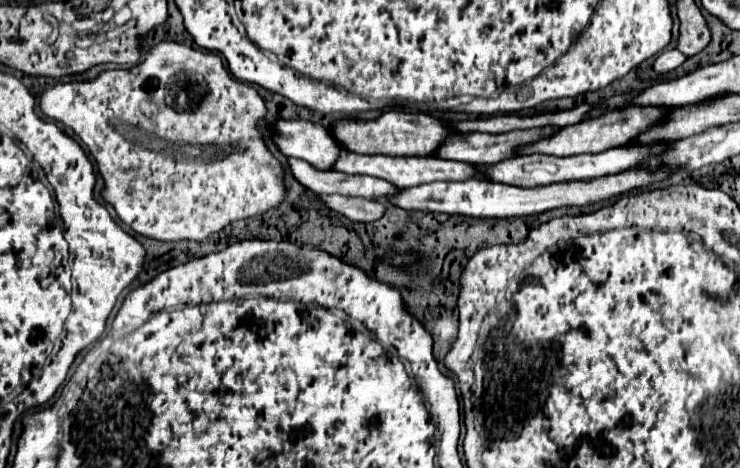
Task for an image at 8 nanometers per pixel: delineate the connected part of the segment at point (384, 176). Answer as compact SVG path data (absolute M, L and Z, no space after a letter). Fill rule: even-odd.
M343 152L339 160L333 164L335 170L345 172L345 174L367 174L375 176L381 180L391 182L397 188L407 188L407 186L419 186L427 182L437 182L437 180L467 180L467 178L479 178L485 180L483 174L475 170L473 164L465 162L451 162L451 160L441 160L441 158L403 158L403 156L385 156L385 154L355 154L355 152Z

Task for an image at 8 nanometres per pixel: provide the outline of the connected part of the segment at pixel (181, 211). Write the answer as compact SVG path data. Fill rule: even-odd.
M161 42L153 48L153 52L147 52L147 58L131 68L131 70L107 70L101 72L95 80L91 82L67 82L67 84L57 84L49 90L45 90L41 94L41 110L45 116L53 118L53 120L61 120L65 126L73 128L73 132L81 138L81 142L89 148L89 152L93 154L97 168L105 180L105 188L103 188L103 198L113 204L117 216L131 226L135 232L147 236L147 238L155 238L155 240L205 240L211 232L217 232L221 228L225 228L227 224L231 224L233 220L241 220L241 218L249 218L249 216L257 216L257 214L265 214L269 208L275 208L283 202L283 168L281 164L271 156L271 152L267 150L261 134L257 132L257 120L265 118L266 107L264 101L257 94L255 88L251 88L245 82L235 80L225 68L219 56L215 54L207 54L201 50L193 50L189 46L183 44L175 44L175 42Z

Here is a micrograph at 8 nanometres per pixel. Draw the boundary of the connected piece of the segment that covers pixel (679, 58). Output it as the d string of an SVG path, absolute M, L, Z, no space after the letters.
M665 50L657 56L657 60L653 64L653 70L657 74L667 74L667 72L679 68L683 62L685 62L685 56L679 50Z

